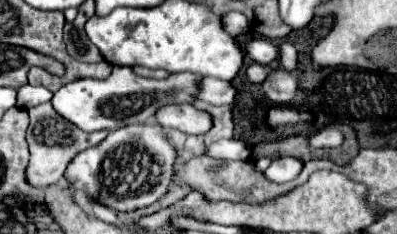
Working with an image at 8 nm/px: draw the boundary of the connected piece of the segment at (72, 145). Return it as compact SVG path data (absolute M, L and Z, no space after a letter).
M42 103L30 111L30 127L28 127L28 145L30 145L30 165L26 169L26 179L34 187L44 187L58 183L68 167L68 163L84 149L98 145L108 131L94 131L94 133L84 133L78 129L74 123L66 121L60 117L52 103Z

